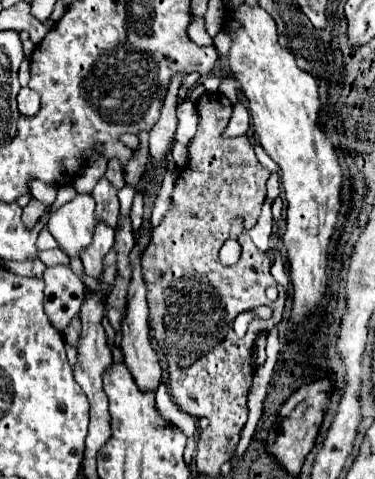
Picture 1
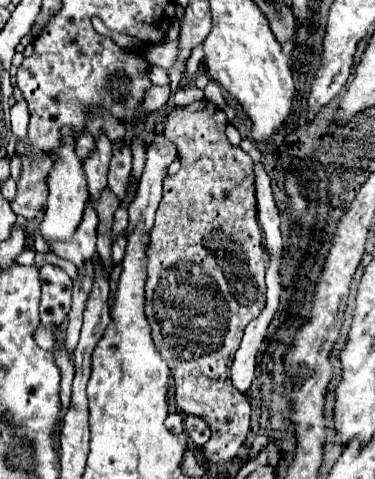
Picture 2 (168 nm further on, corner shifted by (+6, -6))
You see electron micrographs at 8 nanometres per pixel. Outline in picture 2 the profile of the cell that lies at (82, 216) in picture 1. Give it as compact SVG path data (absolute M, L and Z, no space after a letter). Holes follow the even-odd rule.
M70 128L62 130L64 134L64 146L60 146L58 152L52 154L54 166L50 170L48 176L48 202L46 202L46 210L44 210L44 218L40 222L40 234L46 242L56 242L56 240L72 240L72 236L76 234L76 228L82 220L86 202L88 202L88 186L86 186L86 178L84 178L84 170L80 160L74 154L74 136Z

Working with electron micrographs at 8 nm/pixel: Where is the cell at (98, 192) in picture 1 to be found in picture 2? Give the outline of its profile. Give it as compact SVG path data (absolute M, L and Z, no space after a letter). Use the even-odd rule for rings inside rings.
M100 136L96 140L96 150L84 160L84 174L88 180L88 192L90 192L90 202L98 200L100 192L106 188L106 174L112 158L112 142L108 142L106 136Z

